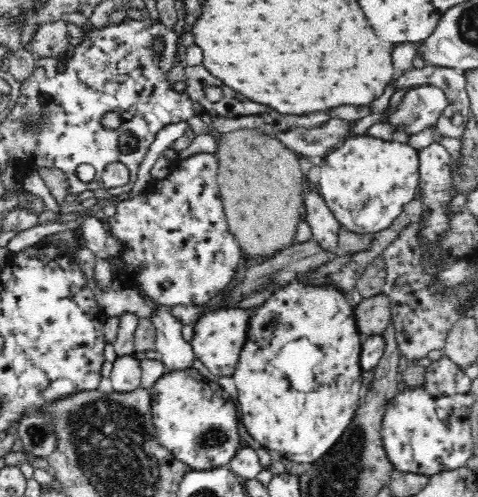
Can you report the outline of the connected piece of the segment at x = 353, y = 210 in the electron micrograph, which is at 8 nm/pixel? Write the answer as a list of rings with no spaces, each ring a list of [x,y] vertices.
[[[353,137],[324,156],[318,191],[331,213],[351,233],[375,234],[390,227],[418,196],[419,153],[397,140]]]

